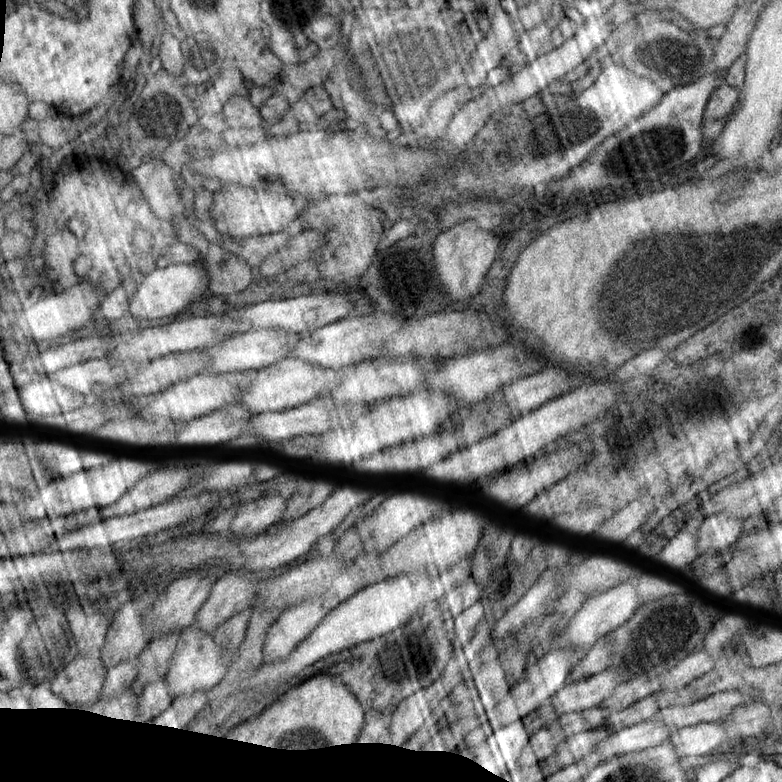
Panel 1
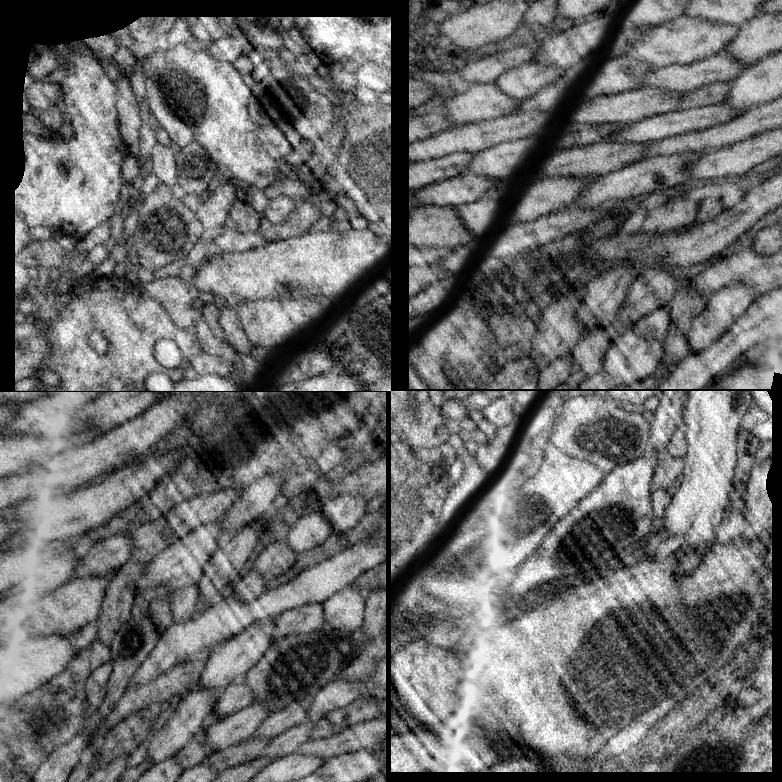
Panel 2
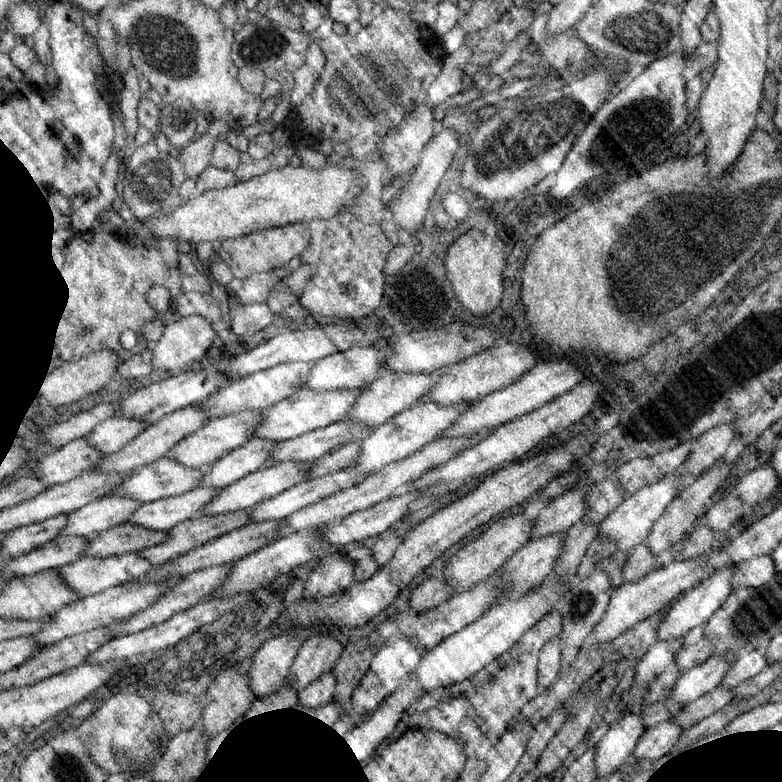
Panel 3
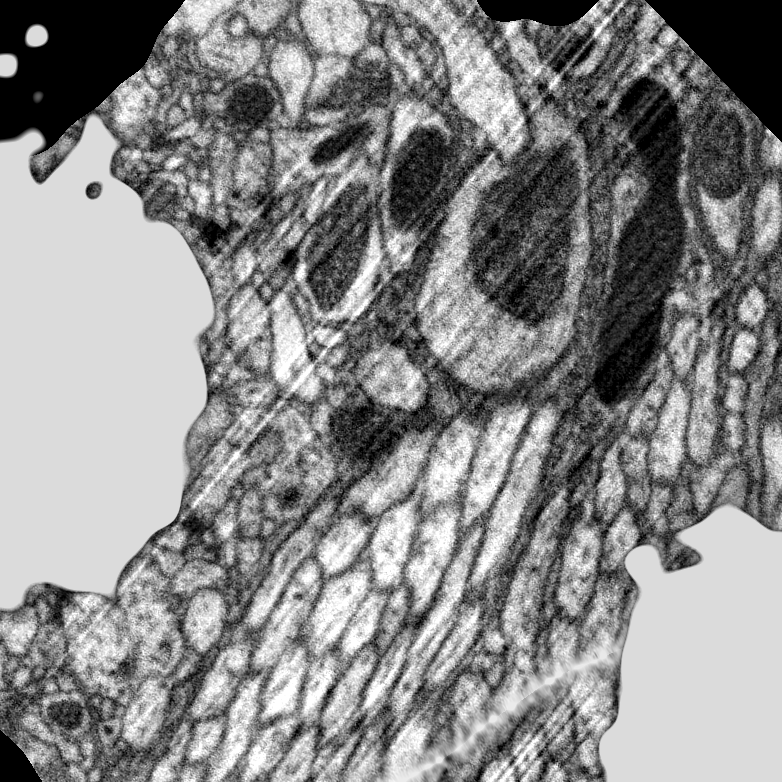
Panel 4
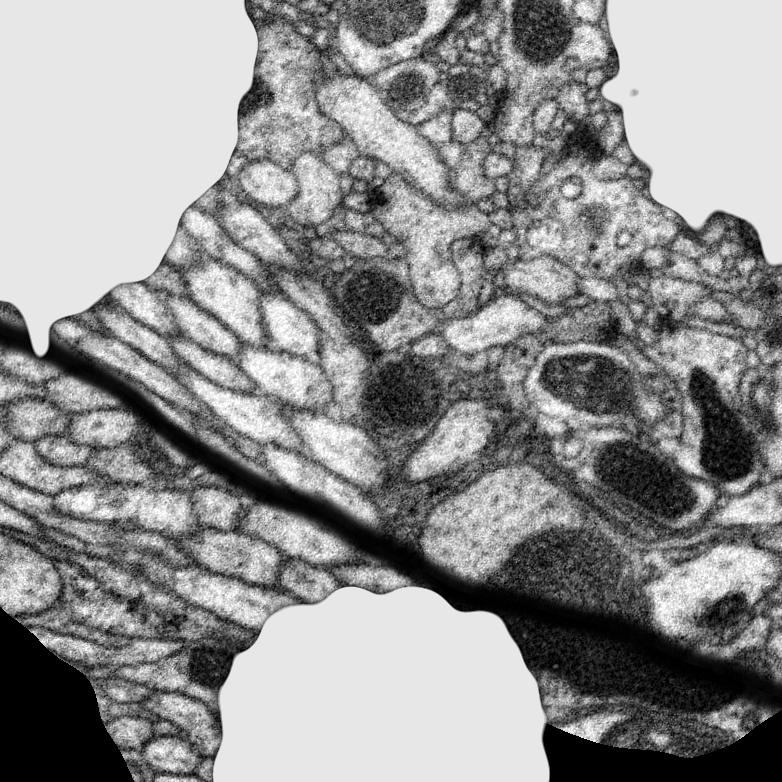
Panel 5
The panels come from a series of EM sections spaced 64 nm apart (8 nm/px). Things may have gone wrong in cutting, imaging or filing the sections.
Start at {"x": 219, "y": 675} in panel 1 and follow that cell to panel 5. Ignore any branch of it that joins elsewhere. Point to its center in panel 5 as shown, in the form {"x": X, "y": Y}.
{"x": 20, "y": 463}

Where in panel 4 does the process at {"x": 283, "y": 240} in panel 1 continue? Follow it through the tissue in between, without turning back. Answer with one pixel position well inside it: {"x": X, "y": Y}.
{"x": 228, "y": 534}

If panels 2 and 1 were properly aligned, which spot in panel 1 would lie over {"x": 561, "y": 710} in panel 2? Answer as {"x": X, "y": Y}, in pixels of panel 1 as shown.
{"x": 584, "y": 325}

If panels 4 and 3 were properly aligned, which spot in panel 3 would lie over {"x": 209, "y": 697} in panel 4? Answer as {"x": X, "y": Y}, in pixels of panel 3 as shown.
{"x": 130, "y": 407}

